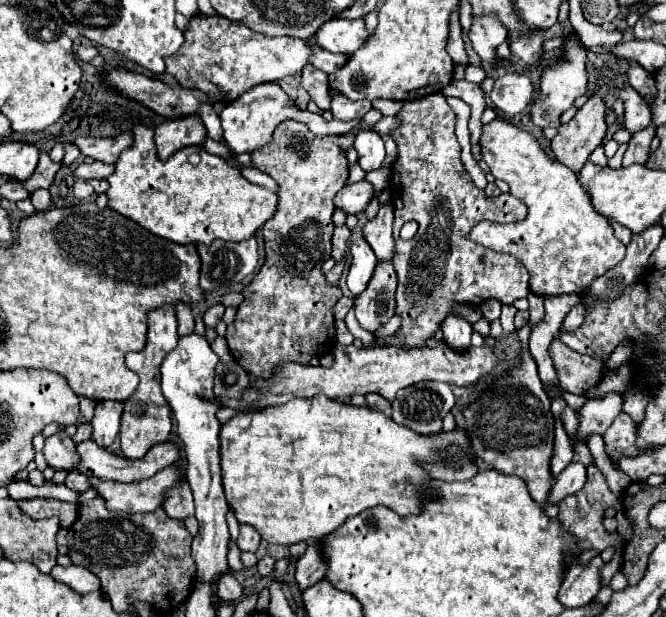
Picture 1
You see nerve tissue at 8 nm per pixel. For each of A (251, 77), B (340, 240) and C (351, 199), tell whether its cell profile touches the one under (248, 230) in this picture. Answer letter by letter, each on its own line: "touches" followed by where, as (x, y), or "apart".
A: apart
B: apart
C: apart

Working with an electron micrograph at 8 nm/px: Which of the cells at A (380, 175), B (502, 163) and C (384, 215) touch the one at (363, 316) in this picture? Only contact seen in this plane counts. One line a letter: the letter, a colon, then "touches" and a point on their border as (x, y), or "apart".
A: apart
B: apart
C: touches (385, 262)

